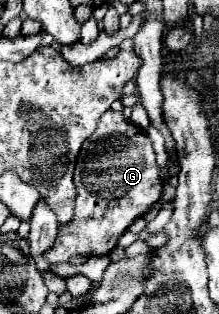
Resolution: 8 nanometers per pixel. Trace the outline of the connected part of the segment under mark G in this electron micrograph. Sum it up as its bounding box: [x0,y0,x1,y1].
[46,110,162,264]

